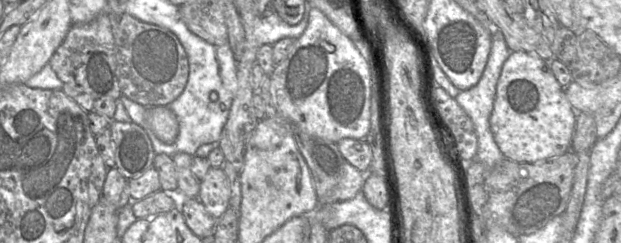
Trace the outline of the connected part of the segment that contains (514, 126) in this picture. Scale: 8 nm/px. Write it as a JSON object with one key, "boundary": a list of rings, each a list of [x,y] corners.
{"boundary":[[[524,51],[512,52],[497,82],[490,127],[506,159],[535,163],[571,149],[577,112],[551,69],[551,61]]]}

